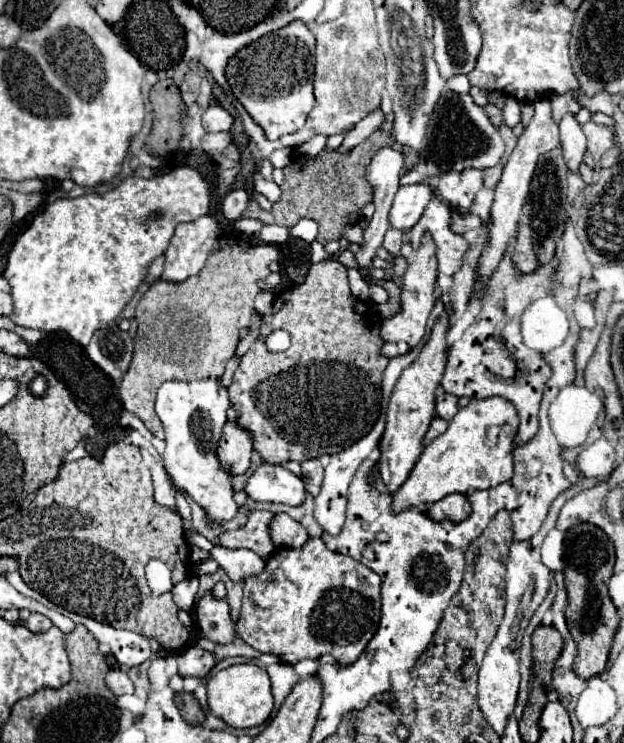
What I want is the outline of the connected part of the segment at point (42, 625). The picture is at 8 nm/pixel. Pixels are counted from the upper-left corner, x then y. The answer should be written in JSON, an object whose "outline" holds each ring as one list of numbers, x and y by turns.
{"outline":[[31,613,31,617,27,619,27,629,29,631,33,631,33,633,41,633,41,631,49,631,51,627,53,627,53,623,51,623,51,619,47,619,45,615,41,615,41,613]]}

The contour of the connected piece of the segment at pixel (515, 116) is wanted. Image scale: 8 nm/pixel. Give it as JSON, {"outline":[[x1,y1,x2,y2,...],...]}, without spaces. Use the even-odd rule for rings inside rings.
{"outline":[[507,97,505,107,503,107,503,119,505,119,505,125,507,125,509,129,513,129,513,127,519,123,519,117,521,117,519,101,513,99,513,97]]}

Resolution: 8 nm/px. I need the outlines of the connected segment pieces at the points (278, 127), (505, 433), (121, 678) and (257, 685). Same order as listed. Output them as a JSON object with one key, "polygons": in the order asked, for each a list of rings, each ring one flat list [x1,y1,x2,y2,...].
{"polygons":[[[301,21,263,35,237,51,225,69,225,77,235,99,245,107,253,121,263,127,267,139,279,139,281,135,295,133,305,125,309,111,313,109,313,59,315,37]],[[503,397,471,399,449,423,447,431,431,441,417,459,409,479,393,497,393,511,399,513,419,503,435,503,451,493,491,489,513,477,513,449,519,429,519,415,513,403]],[[113,669,107,673,105,677,109,689,119,697,119,695,125,695,125,693,133,693,133,681,127,677,125,671,121,669]],[[253,663,231,665,219,673,215,673,207,681,207,699,213,715,221,717,231,727,255,727,269,719,273,711,273,695,271,695,271,679,265,669]]]}

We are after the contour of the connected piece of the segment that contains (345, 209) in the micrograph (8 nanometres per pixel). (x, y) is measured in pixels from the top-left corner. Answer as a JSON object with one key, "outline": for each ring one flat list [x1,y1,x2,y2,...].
{"outline":[[373,133,361,145,353,147,347,153,337,155,339,151,323,149,317,157,303,157,291,161,285,171,285,181,281,185,283,199,273,205,273,213,265,213,259,203,249,201,243,217,259,219,267,225,293,227,299,219,313,219,319,225,319,241,327,243,341,237,341,229,357,221,363,205,371,201,371,185,367,183,365,169,377,149,385,147,385,133]]}

